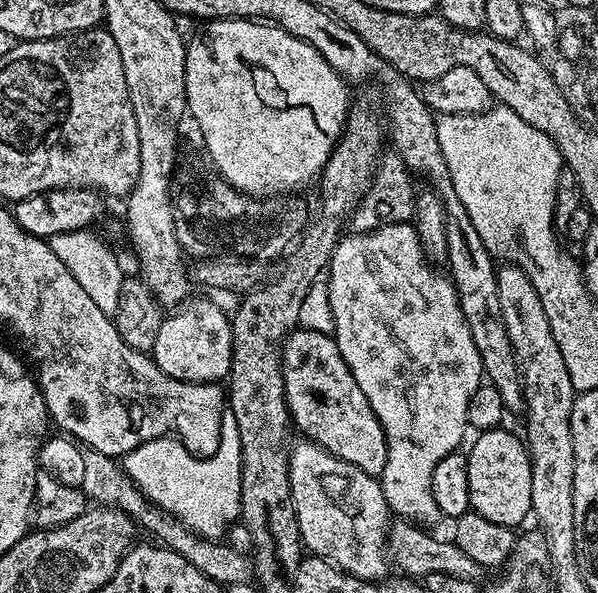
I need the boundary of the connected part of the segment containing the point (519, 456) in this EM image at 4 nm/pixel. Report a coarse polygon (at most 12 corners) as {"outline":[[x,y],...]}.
{"outline":[[504,429],[467,447],[470,507],[516,528],[532,514],[532,459]]}

